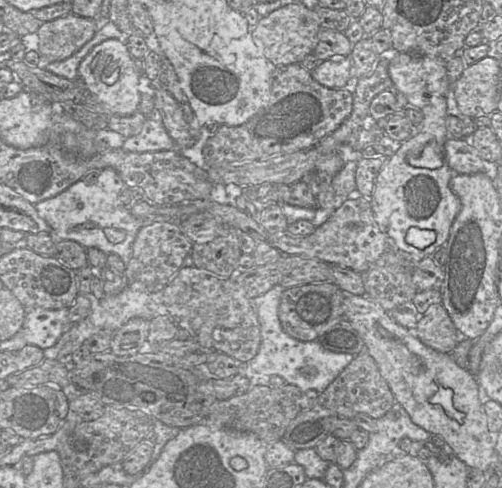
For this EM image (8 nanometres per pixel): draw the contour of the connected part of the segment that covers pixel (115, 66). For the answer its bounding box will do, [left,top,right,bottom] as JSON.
[78,39,139,116]

